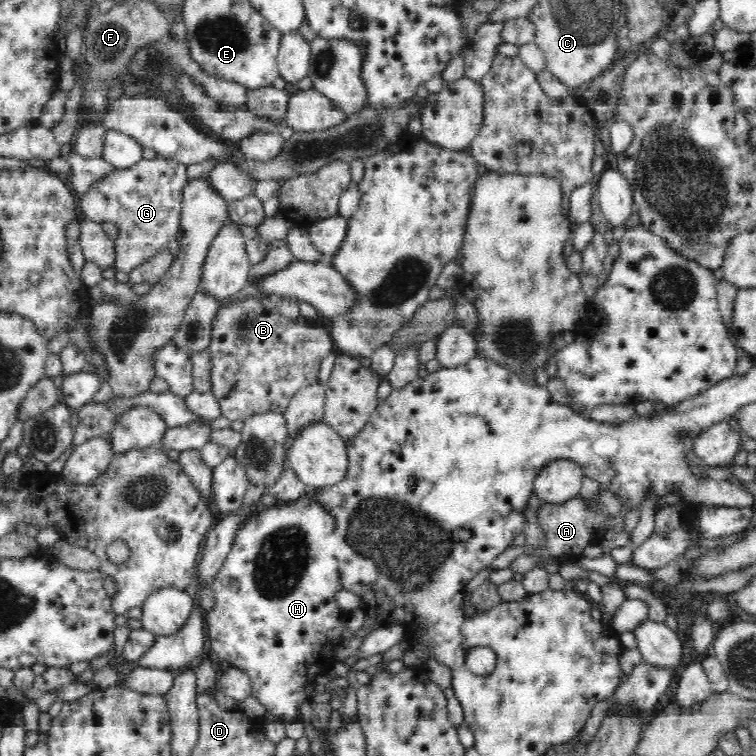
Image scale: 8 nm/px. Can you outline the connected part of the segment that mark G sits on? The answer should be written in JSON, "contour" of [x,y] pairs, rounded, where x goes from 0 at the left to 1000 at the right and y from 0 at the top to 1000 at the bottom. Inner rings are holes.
{"contour":[[[188,208],[169,222],[151,221],[104,259],[106,278],[115,291],[149,294],[156,300],[152,354],[169,362],[209,333],[226,329],[238,304],[239,270],[246,218],[212,208]]]}

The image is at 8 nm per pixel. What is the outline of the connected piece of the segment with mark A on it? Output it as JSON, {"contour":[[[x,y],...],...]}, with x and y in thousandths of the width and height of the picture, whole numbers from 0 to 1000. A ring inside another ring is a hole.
{"contour":[[[794,646],[791,648],[791,659],[787,661],[772,661],[770,656],[762,656],[761,660],[750,661],[750,665],[741,665],[739,669],[722,665],[714,667],[709,679],[712,693],[720,704],[722,714],[720,714],[720,725],[708,728],[704,722],[683,722],[683,725],[672,725],[663,735],[659,735],[651,747],[652,754],[664,754],[672,751],[687,735],[718,735],[718,737],[746,737],[746,735],[771,735],[772,726],[780,721],[780,714],[791,706],[791,704],[802,704],[810,696],[825,696],[825,663],[820,656],[806,653],[806,646]]]}

